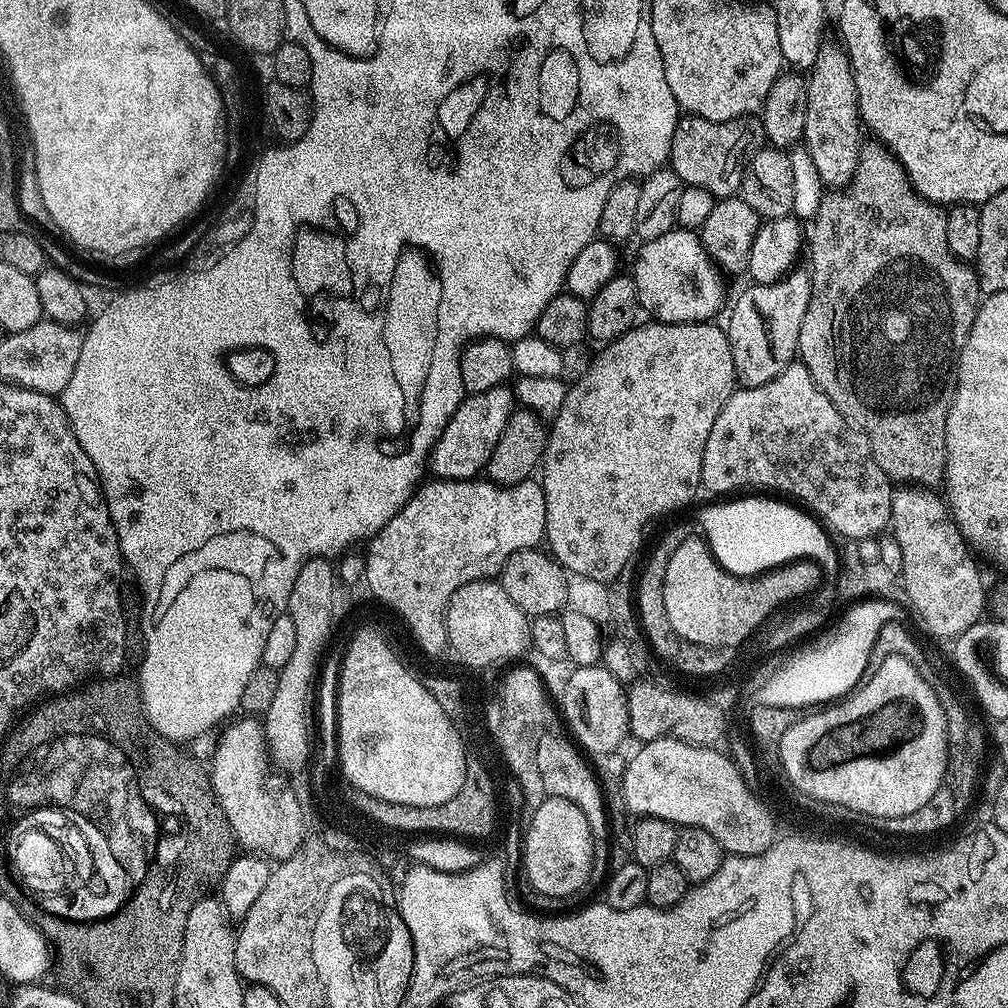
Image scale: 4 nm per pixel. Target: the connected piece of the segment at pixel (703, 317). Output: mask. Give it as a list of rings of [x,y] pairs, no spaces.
[[[673,228],[662,238],[645,240],[639,245],[636,265],[630,269],[636,283],[640,308],[648,311],[653,321],[661,324],[699,324],[713,319],[712,316],[724,304],[724,284],[704,243],[695,231]]]

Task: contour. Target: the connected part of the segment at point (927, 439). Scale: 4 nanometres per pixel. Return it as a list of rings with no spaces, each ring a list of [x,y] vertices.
[[[865,143],[861,147],[856,174],[848,188],[829,191],[820,203],[818,214],[811,221],[812,232],[810,228],[810,243],[806,248],[806,256],[808,254],[812,259],[812,293],[806,306],[806,318],[802,318],[802,330],[798,334],[798,360],[806,366],[806,370],[810,370],[810,378],[814,378],[822,394],[826,394],[830,402],[834,402],[844,419],[867,436],[874,462],[882,466],[889,480],[900,486],[919,486],[932,490],[937,487],[935,484],[943,485],[946,480],[946,418],[950,414],[950,406],[956,393],[960,355],[966,346],[966,338],[970,338],[970,326],[974,326],[974,318],[982,303],[980,279],[976,277],[975,267],[950,254],[950,246],[946,246],[945,209],[917,195],[895,156],[882,144],[871,143]]]

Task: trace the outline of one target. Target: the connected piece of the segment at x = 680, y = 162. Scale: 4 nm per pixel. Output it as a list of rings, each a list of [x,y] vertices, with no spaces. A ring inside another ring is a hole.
[[[681,115],[672,139],[670,167],[685,186],[702,186],[717,198],[739,193],[744,172],[759,148],[765,147],[764,126],[759,119],[710,122],[701,116]]]

